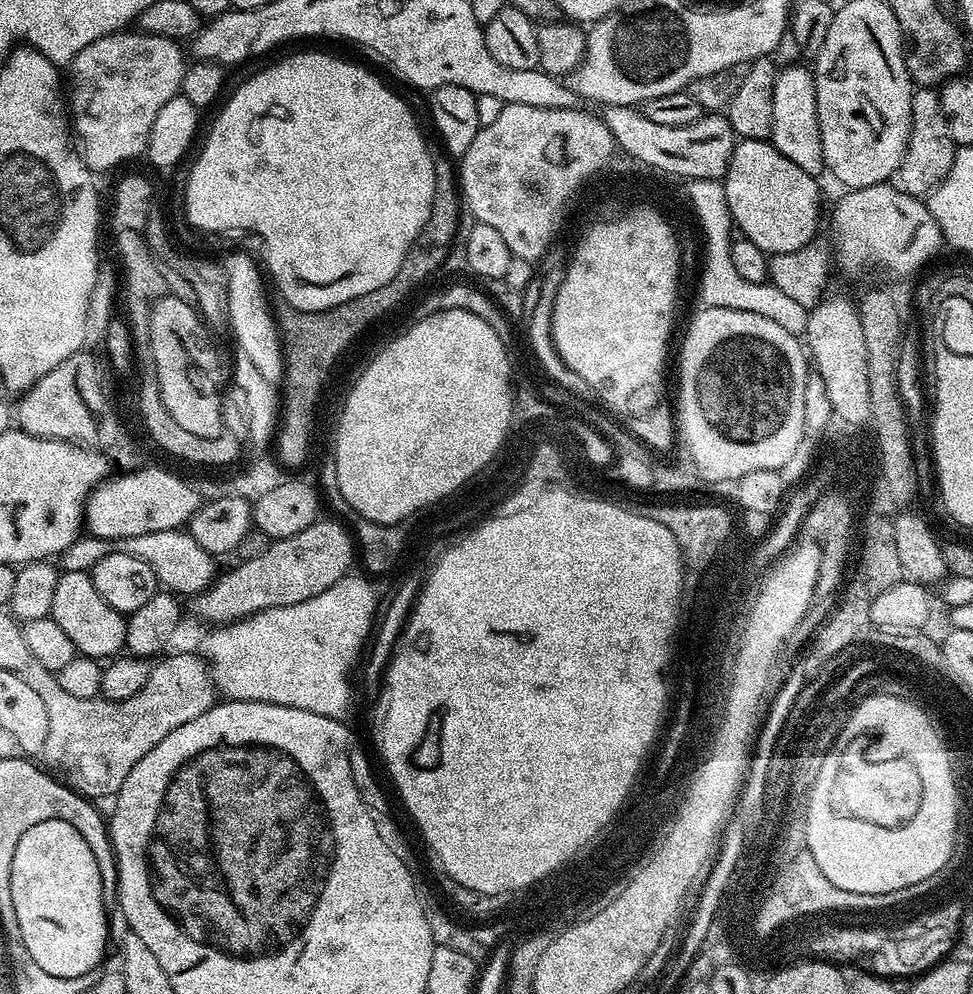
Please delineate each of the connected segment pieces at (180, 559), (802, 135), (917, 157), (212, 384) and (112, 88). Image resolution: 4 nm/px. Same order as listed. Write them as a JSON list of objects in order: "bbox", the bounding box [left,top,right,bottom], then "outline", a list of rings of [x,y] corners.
[{"bbox":[58,528,217,597],"outline":[[[175,528],[174,530],[158,530],[154,534],[138,534],[134,538],[122,538],[121,540],[107,540],[81,534],[66,550],[60,553],[58,564],[65,572],[88,572],[94,566],[94,562],[99,562],[101,558],[106,558],[106,554],[117,552],[118,554],[134,554],[154,570],[157,581],[167,591],[179,594],[181,597],[193,597],[196,593],[204,591],[212,585],[214,577],[217,575],[217,561],[194,538],[187,532]]]},{"bbox":[771,66,825,176],"outline":[[[784,66],[776,73],[774,82],[774,126],[771,143],[794,166],[806,170],[806,174],[819,176],[825,169],[822,154],[822,134],[818,126],[818,110],[816,109],[816,78],[799,66]]]},{"bbox":[898,86,957,197],"outline":[[[920,86],[912,93],[912,117],[910,118],[910,134],[904,157],[900,163],[898,184],[911,196],[923,197],[931,193],[937,184],[943,182],[950,166],[956,157],[957,144],[952,141],[950,126],[946,122],[946,114],[942,110],[940,93],[935,87]]]},{"bbox":[148,294,225,438],"outline":[[[165,294],[153,304],[148,317],[152,364],[156,367],[156,381],[162,390],[162,402],[166,402],[170,418],[174,418],[174,422],[178,422],[178,426],[184,427],[189,434],[198,434],[198,438],[218,438],[225,435],[224,412],[220,409],[220,360],[208,341],[201,313],[196,308],[186,306],[182,298]]]},{"bbox":[70,30,186,174],"outline":[[[121,30],[109,36],[90,42],[71,62],[72,92],[70,88],[70,120],[77,137],[84,139],[82,155],[85,164],[93,173],[101,174],[107,168],[116,168],[135,156],[143,157],[148,147],[150,126],[158,118],[158,110],[170,102],[180,92],[186,67],[184,52],[179,43],[165,36],[141,32],[139,30]]]}]

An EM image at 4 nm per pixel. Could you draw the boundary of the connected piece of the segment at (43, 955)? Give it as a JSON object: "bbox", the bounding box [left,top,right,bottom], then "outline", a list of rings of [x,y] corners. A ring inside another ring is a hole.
{"bbox":[9,820,104,976],"outline":[[[51,820],[50,822],[40,822],[40,828],[32,828],[24,840],[20,840],[20,852],[16,852],[16,872],[12,872],[9,884],[12,885],[12,892],[16,892],[16,912],[18,913],[18,926],[22,930],[22,939],[26,942],[26,947],[30,949],[30,954],[48,972],[56,972],[56,976],[76,976],[76,972],[84,972],[84,968],[90,968],[95,963],[95,956],[100,953],[100,944],[104,943],[104,912],[100,912],[100,876],[96,876],[96,864],[92,864],[92,851],[84,848],[86,838],[80,840],[76,831],[71,828],[70,822],[61,820]]]}

